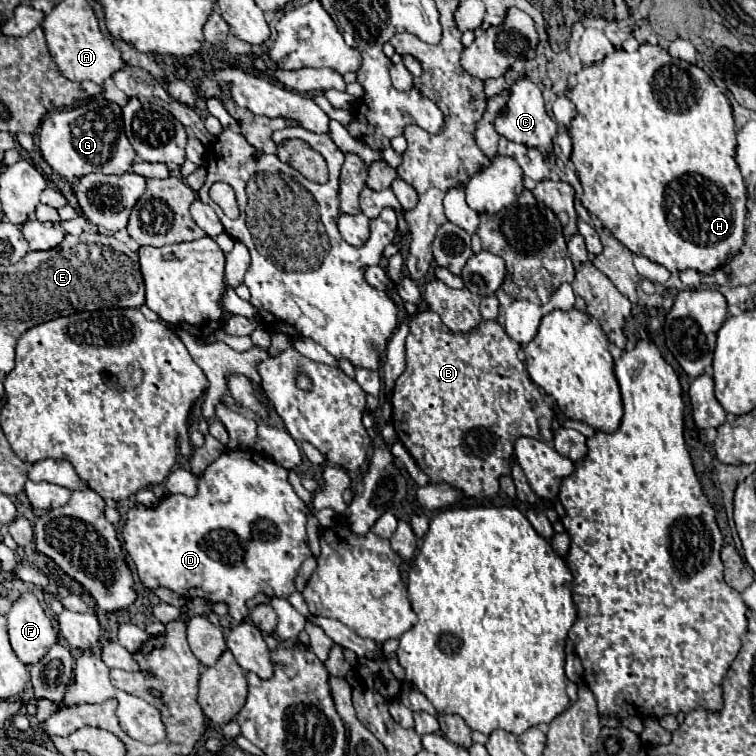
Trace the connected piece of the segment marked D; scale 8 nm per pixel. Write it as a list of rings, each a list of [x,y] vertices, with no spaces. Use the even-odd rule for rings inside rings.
[[[226,451],[222,453],[200,477],[198,477],[198,495],[194,497],[186,497],[186,495],[168,495],[164,497],[156,507],[150,509],[130,509],[126,515],[126,525],[122,529],[122,543],[124,543],[124,551],[130,555],[136,573],[142,581],[142,585],[146,589],[170,589],[182,597],[200,597],[206,599],[210,603],[220,603],[224,601],[228,605],[228,615],[236,621],[244,621],[246,619],[246,601],[252,599],[258,593],[264,593],[268,597],[290,597],[296,587],[294,587],[294,579],[300,571],[300,565],[304,563],[304,559],[310,555],[308,549],[308,539],[306,539],[306,503],[296,495],[296,491],[292,489],[292,485],[288,483],[288,469],[278,467],[274,461],[266,459],[264,455],[256,453],[256,451]]]

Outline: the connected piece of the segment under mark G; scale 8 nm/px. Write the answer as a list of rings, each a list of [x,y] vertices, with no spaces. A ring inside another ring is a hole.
[[[90,101],[88,105],[56,111],[46,117],[40,125],[40,151],[48,165],[68,181],[94,171],[104,175],[130,173],[136,157],[136,151],[124,133],[122,109],[110,101]]]

